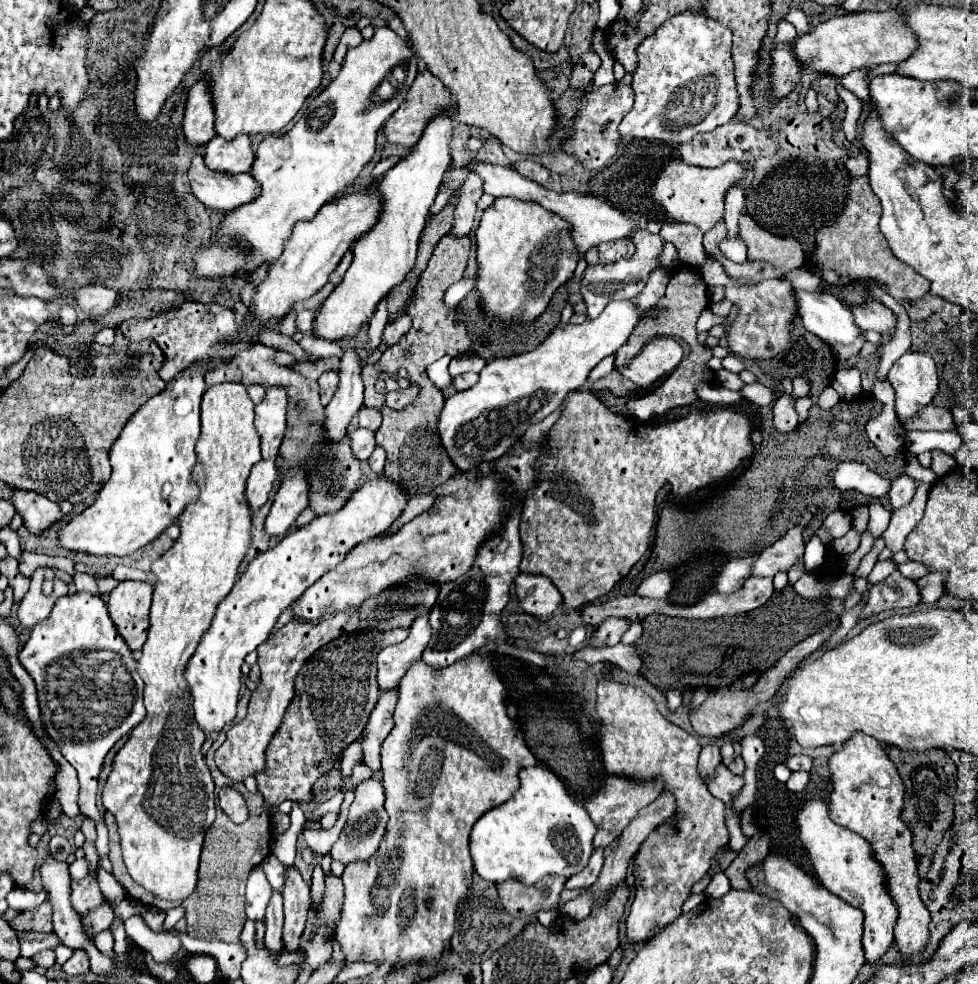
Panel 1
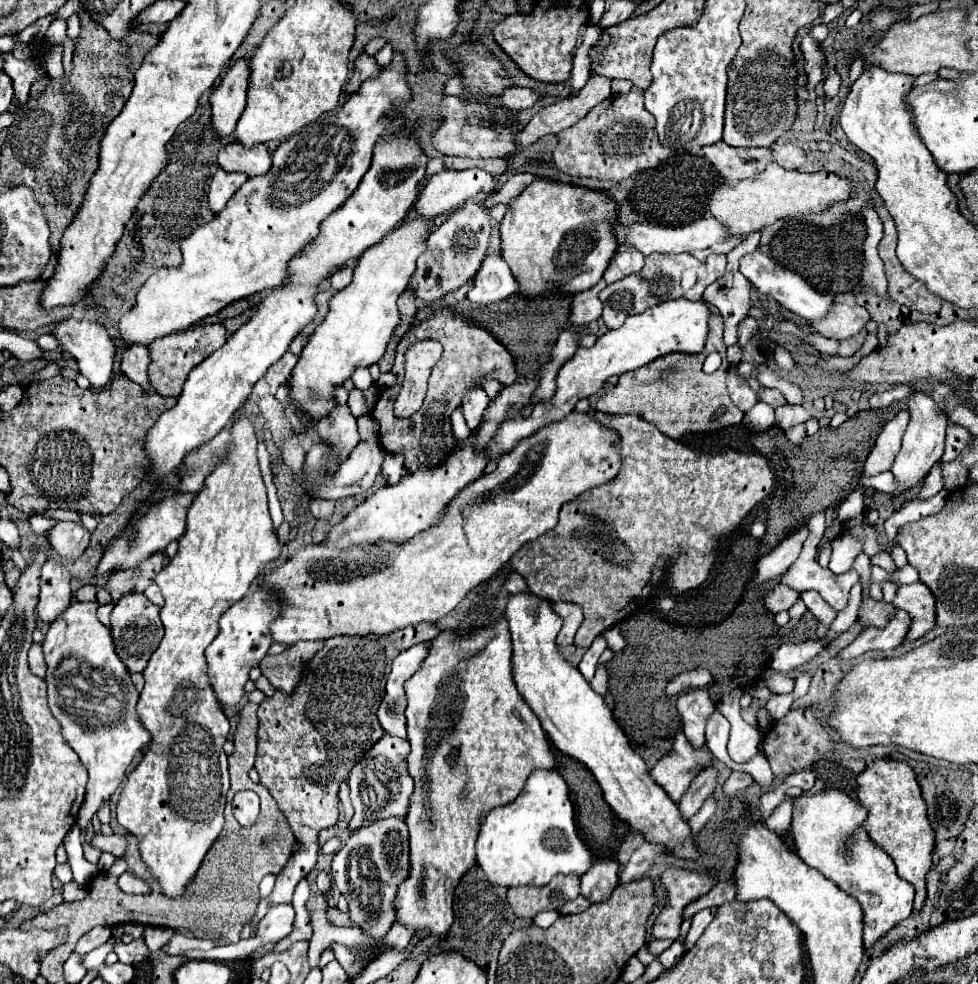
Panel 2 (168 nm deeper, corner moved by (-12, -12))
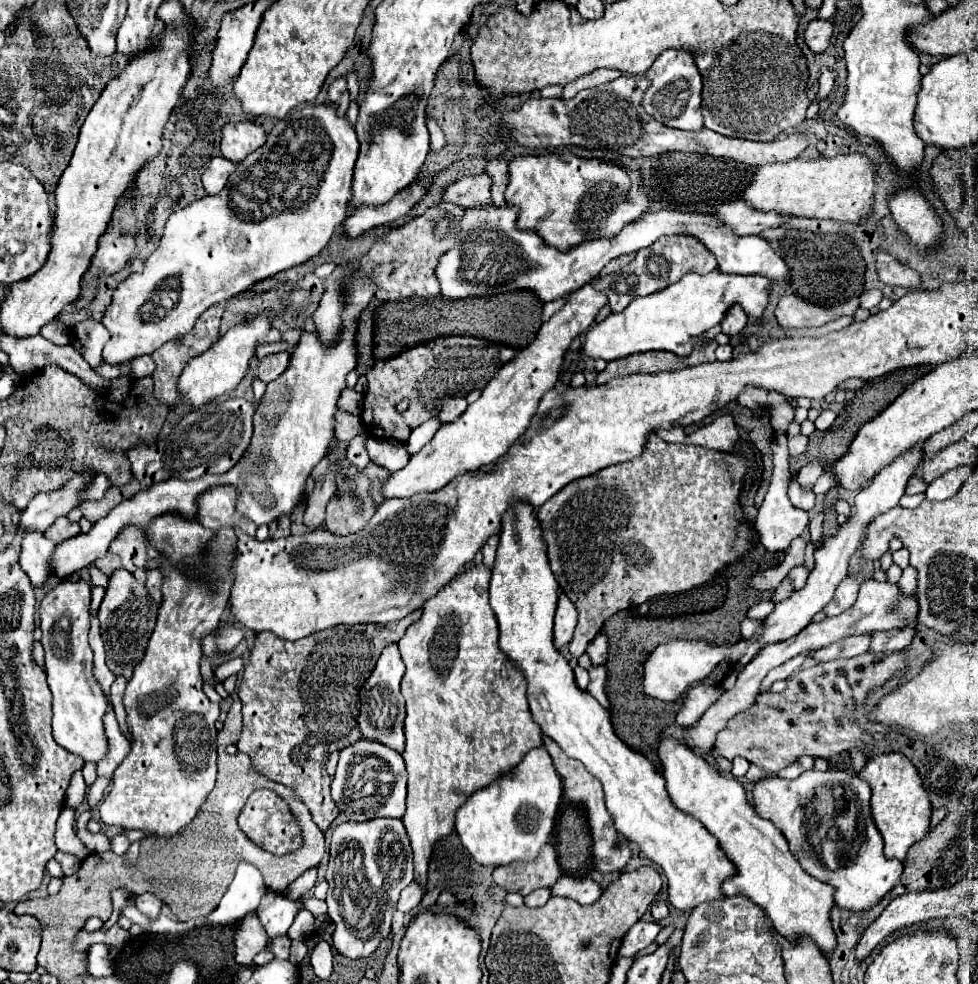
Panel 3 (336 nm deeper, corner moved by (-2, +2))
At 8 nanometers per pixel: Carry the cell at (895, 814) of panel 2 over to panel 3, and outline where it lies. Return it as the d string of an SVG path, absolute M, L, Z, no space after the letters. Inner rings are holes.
M884 752L872 756L864 764L858 776L870 784L872 790L870 810L872 810L874 824L884 838L886 858L896 858L904 862L908 848L912 848L912 844L922 840L930 830L930 814L932 814L928 794L922 786L916 766L898 752Z

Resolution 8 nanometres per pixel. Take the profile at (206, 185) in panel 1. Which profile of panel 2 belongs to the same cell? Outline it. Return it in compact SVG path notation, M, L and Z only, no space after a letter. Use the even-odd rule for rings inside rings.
M220 168L214 174L214 180L212 180L210 190L208 190L208 204L210 204L212 212L224 210L226 202L232 198L232 192L238 190L246 180L248 180L246 174L230 174L230 172L224 172Z

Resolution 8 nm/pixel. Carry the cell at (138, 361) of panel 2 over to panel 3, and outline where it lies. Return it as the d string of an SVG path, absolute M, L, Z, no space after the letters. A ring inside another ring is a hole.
M140 356L138 360L130 360L130 366L132 366L134 378L144 378L154 372L154 362L150 356Z

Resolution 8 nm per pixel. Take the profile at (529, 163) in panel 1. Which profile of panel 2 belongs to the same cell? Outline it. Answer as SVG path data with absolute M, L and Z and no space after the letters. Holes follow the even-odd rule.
M528 172L512 174L512 176L506 180L506 184L500 186L498 192L490 194L490 196L482 202L482 206L488 210L488 208L492 208L492 206L496 206L496 204L508 204L512 198L516 198L516 196L518 196L526 186L530 186L534 180L536 180L536 176L534 176L534 174L528 174Z

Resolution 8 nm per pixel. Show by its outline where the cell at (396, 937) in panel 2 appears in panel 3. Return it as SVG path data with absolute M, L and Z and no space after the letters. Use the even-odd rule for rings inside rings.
M412 882L406 890L402 890L402 896L400 896L400 900L398 900L400 912L410 912L410 910L414 910L414 908L420 904L422 894L424 894L424 892L418 888L416 882Z

